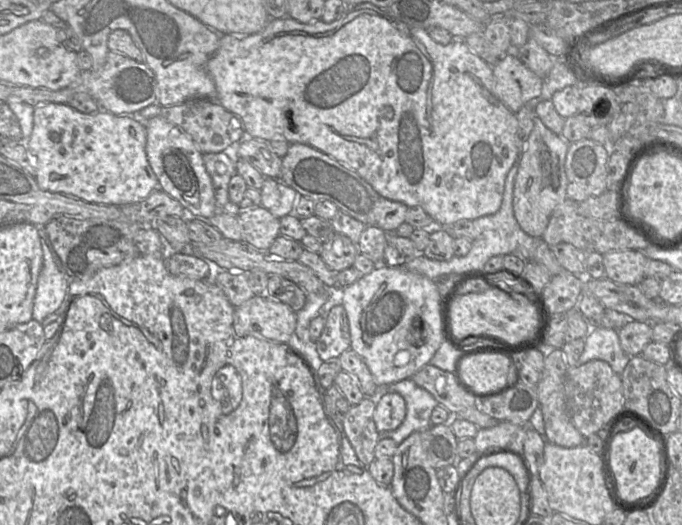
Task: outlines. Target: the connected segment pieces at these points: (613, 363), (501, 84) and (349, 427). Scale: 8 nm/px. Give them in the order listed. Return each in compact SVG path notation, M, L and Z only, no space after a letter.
M592 325L585 337L584 350L578 360L578 365L590 360L603 360L621 377L632 357L622 349L618 329Z
M511 51L492 65L494 93L512 112L541 94L543 78L530 70Z
M364 397L362 401L351 406L342 420L344 433L353 447L358 460L366 467L376 458L374 449L379 440L379 432L374 422L374 412L376 409L376 399Z

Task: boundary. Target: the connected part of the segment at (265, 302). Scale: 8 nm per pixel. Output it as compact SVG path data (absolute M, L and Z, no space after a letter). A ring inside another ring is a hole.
M266 295L254 296L235 307L233 327L239 337L254 336L288 343L297 324L297 313Z

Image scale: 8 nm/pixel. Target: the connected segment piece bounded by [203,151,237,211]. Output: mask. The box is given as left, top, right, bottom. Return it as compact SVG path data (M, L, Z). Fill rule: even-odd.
M223 151L203 154L203 162L212 179L217 209L221 211L230 201L228 186L231 177L237 173L236 163Z

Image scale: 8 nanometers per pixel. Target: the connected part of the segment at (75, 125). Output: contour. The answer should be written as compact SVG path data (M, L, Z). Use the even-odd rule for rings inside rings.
M49 103L34 108L31 136L25 141L36 158L35 180L41 190L77 197L88 203L125 205L147 198L159 188L159 181L146 154L147 132L133 115L114 115L105 110L85 114L63 103Z

